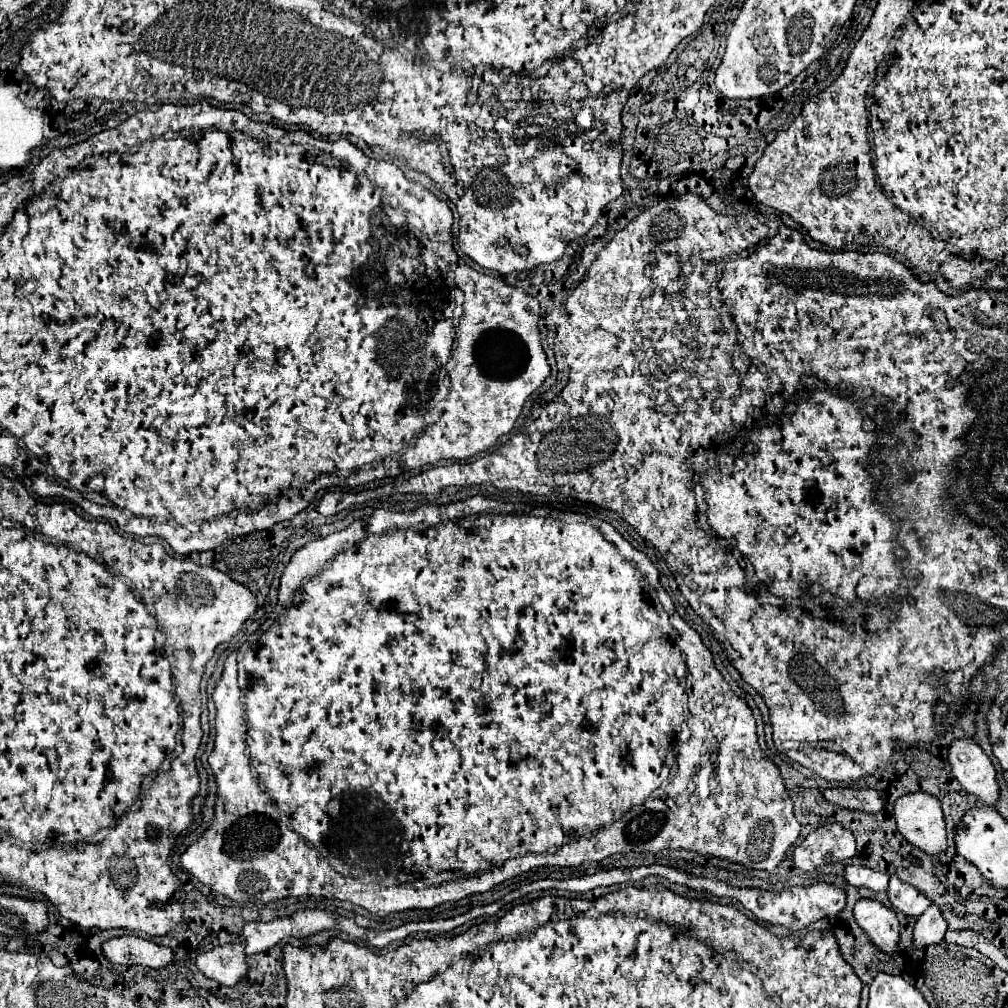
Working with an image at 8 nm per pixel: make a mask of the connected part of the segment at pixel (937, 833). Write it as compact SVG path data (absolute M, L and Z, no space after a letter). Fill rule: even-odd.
M922 791L900 797L894 805L898 831L908 843L928 855L948 849L946 823L940 801Z

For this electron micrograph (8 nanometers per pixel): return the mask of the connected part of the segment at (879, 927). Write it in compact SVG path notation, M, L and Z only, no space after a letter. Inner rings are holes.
M860 899L854 905L854 919L880 951L896 955L900 943L900 923L892 909L874 899Z

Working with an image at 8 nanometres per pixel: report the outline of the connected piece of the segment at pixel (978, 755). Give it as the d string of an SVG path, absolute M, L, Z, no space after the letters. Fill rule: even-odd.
M972 739L954 741L948 751L948 761L958 783L972 793L980 805L994 807L998 803L1000 785L996 781L994 765Z

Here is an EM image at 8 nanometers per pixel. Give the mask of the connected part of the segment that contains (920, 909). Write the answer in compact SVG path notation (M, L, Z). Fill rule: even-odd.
M890 875L890 885L886 893L888 893L890 903L908 917L920 917L932 903L926 895L922 895L912 885L900 881L896 875Z

